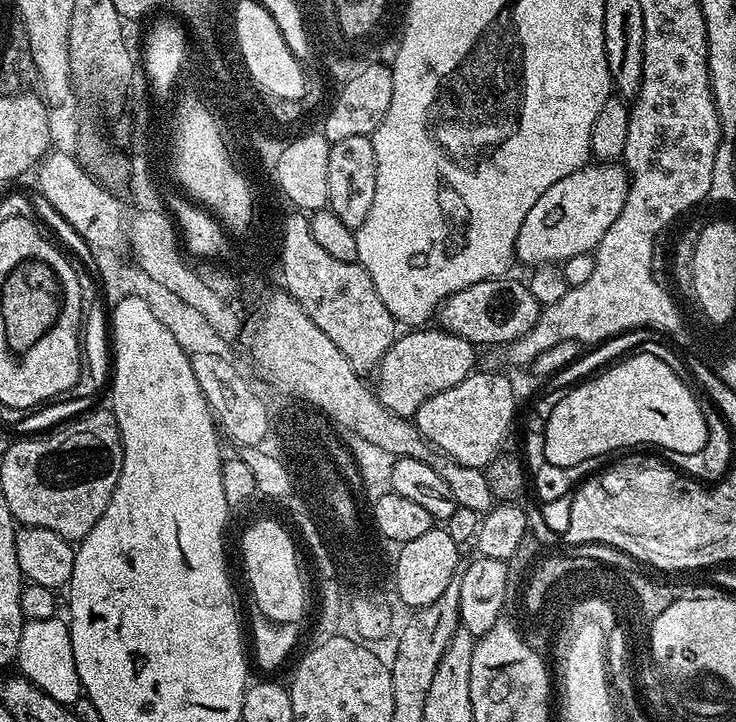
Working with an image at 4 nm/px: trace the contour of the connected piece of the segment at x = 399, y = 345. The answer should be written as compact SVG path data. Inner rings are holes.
M424 326L397 335L374 373L374 391L382 406L405 418L415 417L418 406L450 386L458 386L477 367L477 349L466 338L452 336L439 326Z

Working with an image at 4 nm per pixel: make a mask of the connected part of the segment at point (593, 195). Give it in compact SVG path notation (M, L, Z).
M589 162L583 168L566 174L562 182L554 182L526 214L522 230L518 230L515 259L527 266L563 262L578 254L595 253L606 230L614 226L614 218L626 206L629 186L628 169L620 162Z

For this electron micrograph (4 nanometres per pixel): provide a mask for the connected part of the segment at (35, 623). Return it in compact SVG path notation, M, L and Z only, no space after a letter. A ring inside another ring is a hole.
M59 617L25 621L16 659L21 675L34 682L39 689L59 704L70 706L81 699L83 688L74 666L73 644L67 623Z

